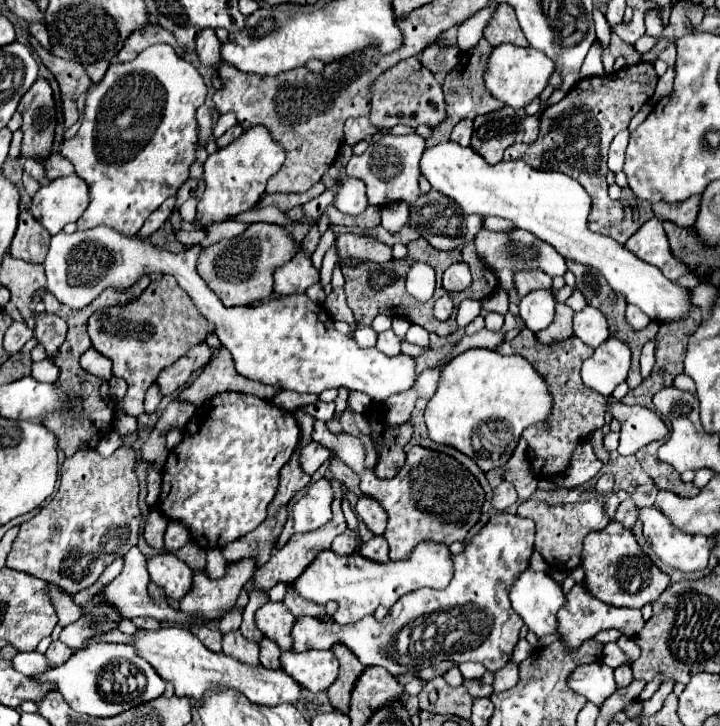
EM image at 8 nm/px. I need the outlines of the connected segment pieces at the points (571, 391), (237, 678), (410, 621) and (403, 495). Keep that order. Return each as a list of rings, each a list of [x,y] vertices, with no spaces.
[[[524,328],[514,340],[502,342],[496,350],[500,354],[520,354],[528,358],[534,364],[534,368],[544,376],[554,394],[554,410],[550,418],[544,424],[524,430],[522,438],[528,442],[528,462],[534,474],[538,478],[548,478],[548,480],[556,478],[568,468],[568,462],[576,446],[588,440],[588,436],[594,430],[600,430],[604,426],[608,398],[596,394],[594,390],[588,390],[580,380],[580,366],[586,358],[592,356],[592,348],[580,342],[580,338],[576,336],[572,336],[566,342],[552,342],[552,346],[540,346],[540,342],[536,342],[536,334]]]
[[[164,626],[158,632],[146,630],[144,634],[138,636],[134,642],[138,654],[146,658],[154,670],[168,682],[174,684],[174,694],[176,696],[188,696],[192,698],[194,706],[198,706],[202,694],[210,690],[212,686],[222,686],[222,688],[234,688],[250,702],[264,704],[264,706],[278,706],[278,704],[294,704],[302,698],[306,692],[300,682],[296,682],[290,674],[286,674],[282,668],[278,670],[268,670],[264,666],[248,666],[242,664],[234,658],[228,658],[222,652],[212,652],[208,650],[188,628],[180,626]]]
[[[494,514],[490,522],[466,544],[466,550],[462,554],[456,554],[454,560],[454,578],[444,590],[416,590],[412,594],[406,594],[400,598],[388,612],[388,616],[382,622],[376,622],[374,616],[368,616],[360,622],[340,626],[332,620],[318,620],[312,616],[302,616],[292,626],[292,650],[304,652],[310,648],[316,650],[328,650],[332,644],[342,642],[348,646],[364,666],[384,666],[392,676],[396,676],[396,664],[408,666],[412,672],[420,672],[422,668],[442,662],[442,660],[454,660],[454,662],[480,662],[488,670],[500,670],[510,662],[512,648],[518,642],[518,632],[524,622],[520,622],[520,616],[512,610],[512,604],[508,602],[508,590],[512,586],[512,578],[516,574],[522,574],[522,570],[528,568],[530,556],[534,550],[534,522],[528,518],[520,518],[518,514]]]
[[[412,446],[406,452],[406,462],[398,470],[396,478],[376,478],[376,472],[368,468],[358,476],[362,494],[376,498],[388,512],[384,536],[390,544],[392,560],[406,558],[422,540],[442,544],[464,542],[470,528],[480,520],[484,504],[484,490],[480,482],[456,458],[444,452]]]

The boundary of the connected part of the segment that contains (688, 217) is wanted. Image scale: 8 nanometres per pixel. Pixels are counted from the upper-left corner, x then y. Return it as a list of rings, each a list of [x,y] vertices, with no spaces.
[[[698,194],[696,198],[688,198],[688,202],[674,202],[672,206],[668,206],[666,202],[656,202],[652,204],[652,210],[660,220],[670,220],[678,226],[692,226],[698,218],[700,198],[702,194]]]

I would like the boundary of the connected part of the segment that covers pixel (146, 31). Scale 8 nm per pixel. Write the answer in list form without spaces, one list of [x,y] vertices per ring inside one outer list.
[[[148,24],[146,28],[136,30],[134,34],[128,36],[128,40],[124,42],[124,48],[118,52],[116,58],[118,58],[118,62],[130,62],[144,48],[148,48],[152,44],[160,44],[160,42],[166,42],[166,44],[170,44],[170,46],[174,46],[178,50],[178,44],[176,44],[174,36],[168,30],[164,30],[160,26],[154,26],[154,24]]]

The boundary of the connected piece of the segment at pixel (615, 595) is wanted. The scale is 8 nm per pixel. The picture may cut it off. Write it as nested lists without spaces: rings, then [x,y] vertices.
[[[610,522],[604,530],[592,532],[584,538],[582,564],[584,570],[584,588],[604,604],[624,606],[624,608],[642,608],[656,602],[656,598],[668,588],[668,576],[660,572],[640,546],[634,540],[634,534],[626,530],[620,522]]]

